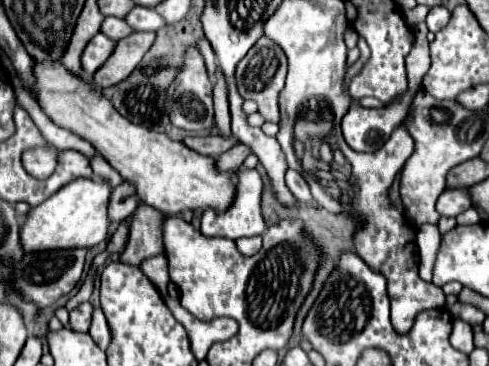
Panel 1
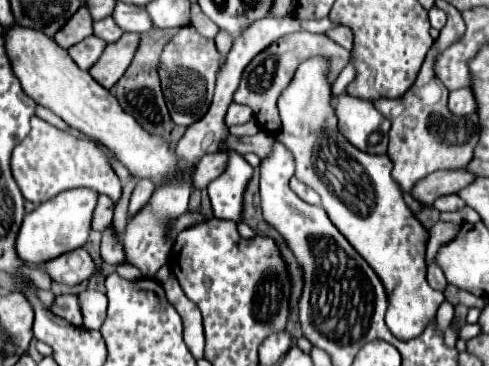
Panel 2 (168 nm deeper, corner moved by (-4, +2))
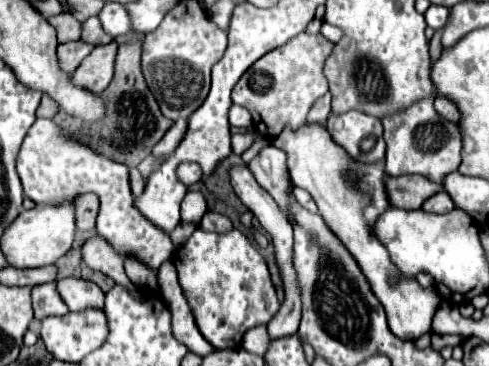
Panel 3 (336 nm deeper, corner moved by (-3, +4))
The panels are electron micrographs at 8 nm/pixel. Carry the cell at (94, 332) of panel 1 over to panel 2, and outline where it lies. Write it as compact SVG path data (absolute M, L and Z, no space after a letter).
M86 290L80 296L80 306L84 312L84 328L100 330L106 320L106 294L96 290Z

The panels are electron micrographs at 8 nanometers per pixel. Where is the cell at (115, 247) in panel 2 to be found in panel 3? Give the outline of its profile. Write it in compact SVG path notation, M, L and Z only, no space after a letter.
M37 118L29 128L17 158L17 172L25 196L35 204L61 204L69 198L95 192L99 196L97 234L107 238L119 254L135 254L155 270L173 256L175 246L167 232L151 224L135 206L129 186L129 168L111 162L89 150L85 144L69 138L53 120Z

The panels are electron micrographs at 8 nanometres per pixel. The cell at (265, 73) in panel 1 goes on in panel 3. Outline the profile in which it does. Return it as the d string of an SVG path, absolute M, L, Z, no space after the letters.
M297 34L279 50L267 52L255 66L243 74L233 90L233 102L247 108L253 116L253 128L267 140L273 140L281 134L283 128L291 126L297 130L305 124L307 110L315 98L321 98L329 86L327 78L323 76L323 62L327 54L331 54L331 44L321 34Z

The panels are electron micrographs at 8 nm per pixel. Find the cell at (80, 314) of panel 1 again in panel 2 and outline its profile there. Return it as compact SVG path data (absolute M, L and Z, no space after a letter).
M72 294L56 296L56 302L54 302L54 306L50 310L56 316L68 320L72 326L82 326L82 310L80 310L78 296L72 296Z

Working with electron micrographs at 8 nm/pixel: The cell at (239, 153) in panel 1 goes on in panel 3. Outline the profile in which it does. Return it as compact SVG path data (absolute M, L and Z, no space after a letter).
M183 162L183 164L179 164L179 168L177 168L177 178L185 184L185 186L191 186L191 184L195 184L197 180L201 180L201 170L199 170L199 164L195 164L195 162Z

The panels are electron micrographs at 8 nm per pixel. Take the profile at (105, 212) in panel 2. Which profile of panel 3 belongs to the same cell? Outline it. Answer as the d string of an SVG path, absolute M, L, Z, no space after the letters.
M83 194L75 198L75 224L79 232L93 232L95 230L95 218L97 218L97 204L99 200L95 194Z

